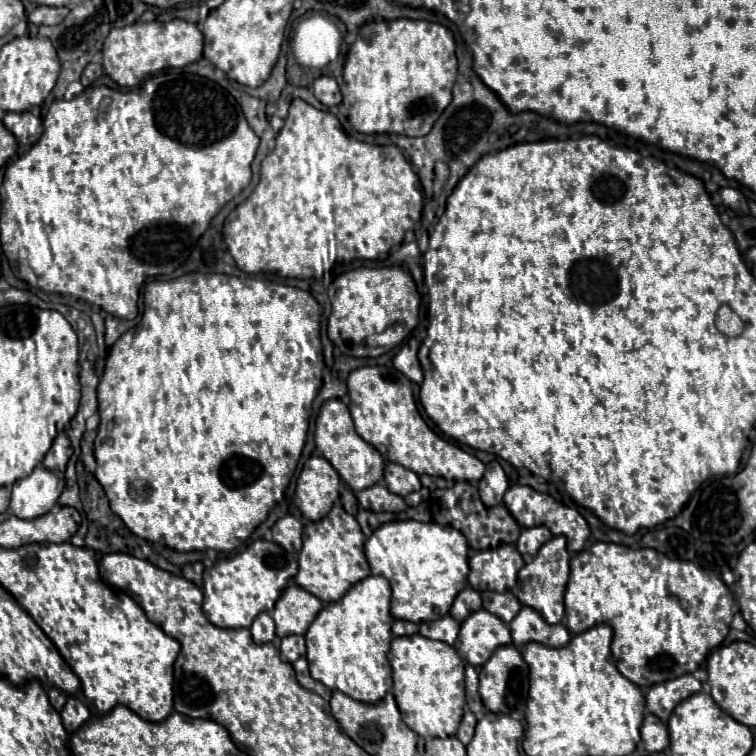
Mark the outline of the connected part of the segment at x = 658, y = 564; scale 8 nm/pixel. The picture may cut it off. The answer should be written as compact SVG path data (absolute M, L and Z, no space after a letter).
M594 543L570 559L570 579L564 595L566 627L572 635L608 623L614 631L612 655L618 671L638 687L652 687L676 675L694 673L702 661L724 641L736 611L734 597L724 581L690 561L668 559L654 549L630 549L616 543Z

